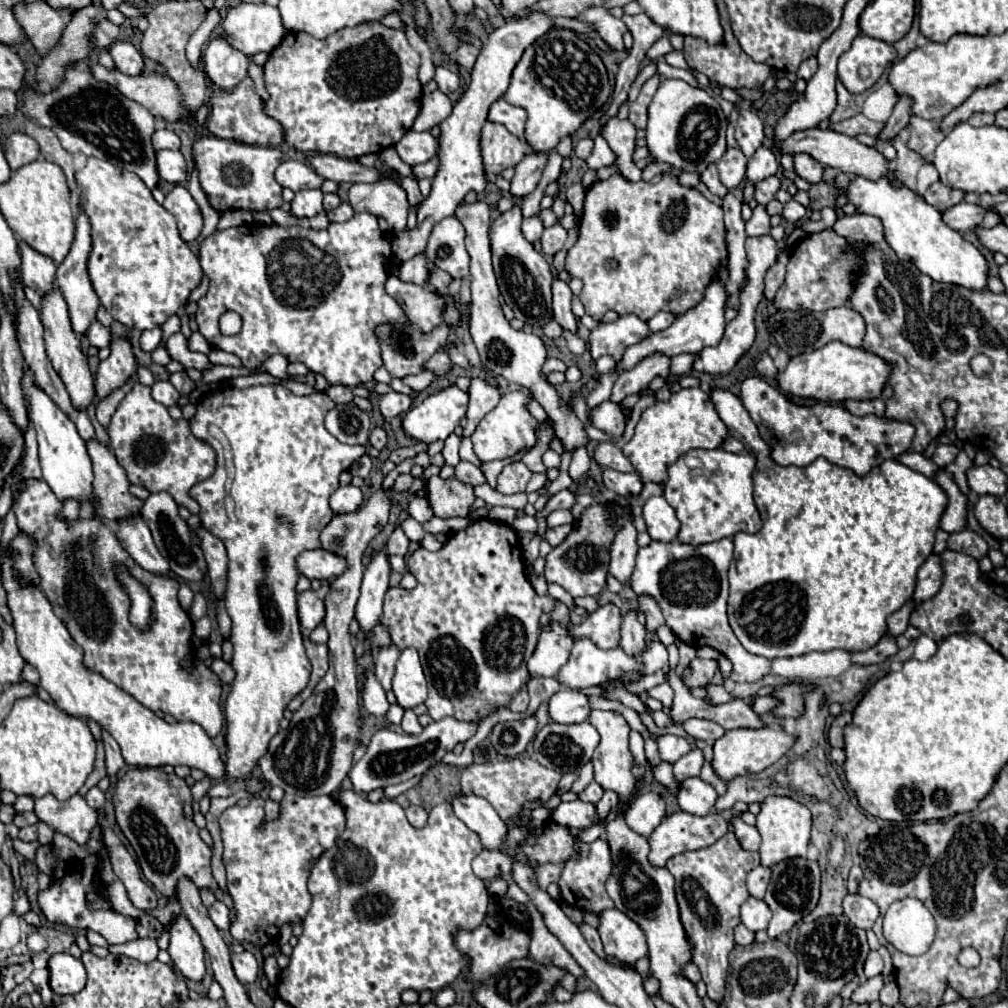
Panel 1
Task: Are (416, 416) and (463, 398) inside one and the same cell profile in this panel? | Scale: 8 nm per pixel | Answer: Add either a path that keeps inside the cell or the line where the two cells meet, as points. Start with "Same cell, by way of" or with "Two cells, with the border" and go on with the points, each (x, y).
Same cell, by way of (420, 421), (448, 401)

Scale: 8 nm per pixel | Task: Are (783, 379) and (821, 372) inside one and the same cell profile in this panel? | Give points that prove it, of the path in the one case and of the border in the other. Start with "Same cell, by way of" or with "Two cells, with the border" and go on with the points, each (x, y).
Same cell, by way of (802, 375)

